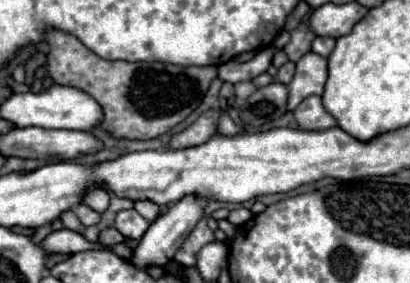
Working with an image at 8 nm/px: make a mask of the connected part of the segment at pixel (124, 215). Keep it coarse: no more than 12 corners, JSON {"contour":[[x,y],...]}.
{"contour":[[134,209],[116,215],[116,227],[124,237],[136,239],[148,223]]}

